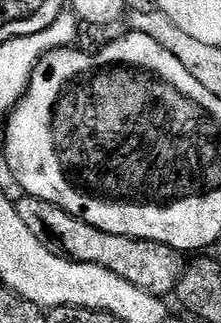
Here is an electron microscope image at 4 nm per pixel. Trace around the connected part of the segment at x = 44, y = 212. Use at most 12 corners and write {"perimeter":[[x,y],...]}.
{"perimeter":[[31,195],[20,221],[44,249],[153,295],[171,294],[183,252],[104,233]]}

